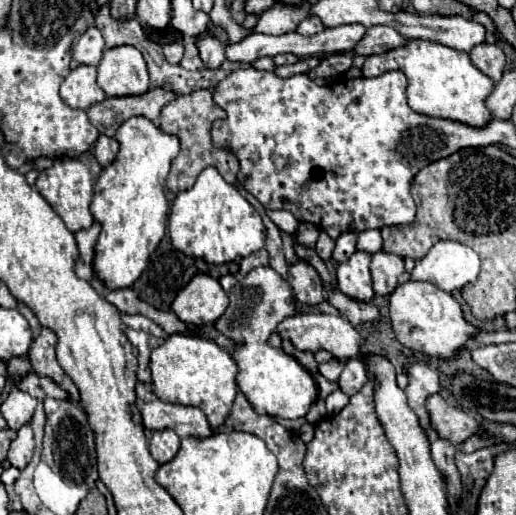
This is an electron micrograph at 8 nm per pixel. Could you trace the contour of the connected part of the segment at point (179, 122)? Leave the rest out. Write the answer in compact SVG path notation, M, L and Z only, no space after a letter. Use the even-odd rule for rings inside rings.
M197 90L187 96L177 96L171 104L167 104L167 108L163 108L161 118L159 118L159 128L171 136L177 136L179 144L181 144L181 152L173 160L171 172L167 178L167 188L171 192L177 194L177 192L189 190L195 184L195 178L199 176L199 172L207 166L217 168L219 174L223 176L223 180L227 180L227 184L237 182L237 172L239 172L237 158L233 154L229 154L227 150L217 150L211 144L211 124L213 124L213 120L223 118L223 116L225 116L223 110L213 104L209 90Z

